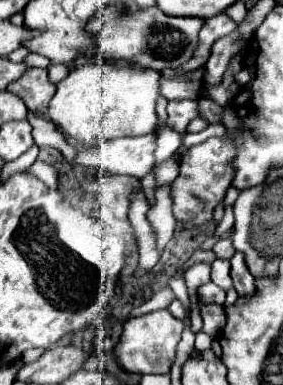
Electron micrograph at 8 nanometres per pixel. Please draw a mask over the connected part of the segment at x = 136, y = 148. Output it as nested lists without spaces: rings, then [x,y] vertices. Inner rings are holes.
[[[148,133],[142,137],[106,141],[102,145],[78,151],[72,163],[84,167],[100,167],[112,173],[142,179],[154,165],[154,149],[156,149],[156,135]]]

